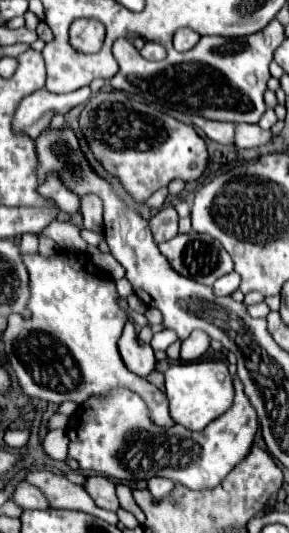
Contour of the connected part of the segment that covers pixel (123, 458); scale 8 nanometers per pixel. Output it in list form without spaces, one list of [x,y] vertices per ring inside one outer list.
[[[233,376],[233,388],[233,406],[201,432],[177,424],[173,428],[151,424],[143,400],[123,388],[107,398],[91,398],[69,418],[67,432],[73,432],[73,440],[69,440],[67,460],[77,460],[83,472],[121,482],[147,482],[151,476],[163,476],[195,490],[215,488],[247,456],[259,428],[257,412],[245,396],[239,376]]]

